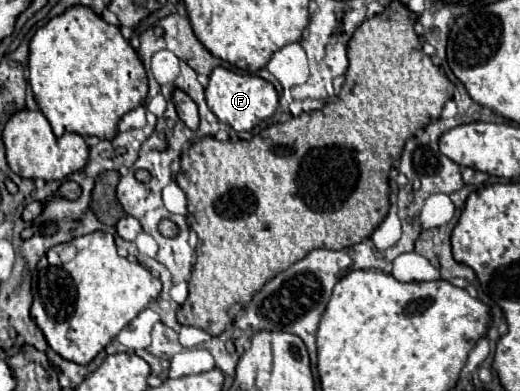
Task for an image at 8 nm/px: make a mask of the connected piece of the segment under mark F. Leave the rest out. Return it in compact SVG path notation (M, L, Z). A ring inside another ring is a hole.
M225 67L213 69L209 77L209 85L205 89L205 97L207 97L209 109L217 115L217 119L223 123L229 123L235 131L251 131L263 119L271 117L279 107L279 99L273 83L261 79L259 75L237 73Z

